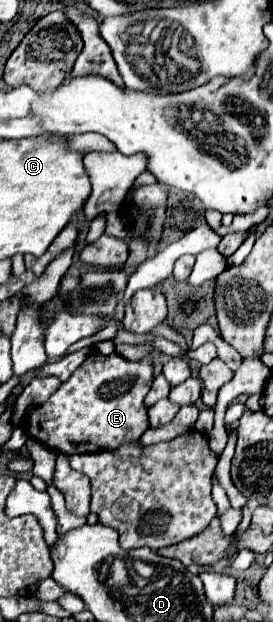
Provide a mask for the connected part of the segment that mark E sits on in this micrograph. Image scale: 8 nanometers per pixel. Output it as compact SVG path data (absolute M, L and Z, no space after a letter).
M95 351L45 403L37 403L23 417L21 427L31 439L57 453L79 445L93 445L95 451L117 449L123 443L137 441L147 431L149 421L143 399L151 383L153 359L149 355L139 361L129 361L117 353L105 357Z

